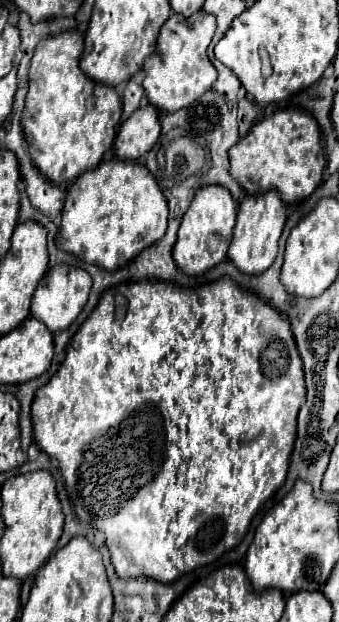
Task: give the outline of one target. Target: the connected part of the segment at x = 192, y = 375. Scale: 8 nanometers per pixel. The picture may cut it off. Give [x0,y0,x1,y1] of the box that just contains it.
[31,276,301,582]

